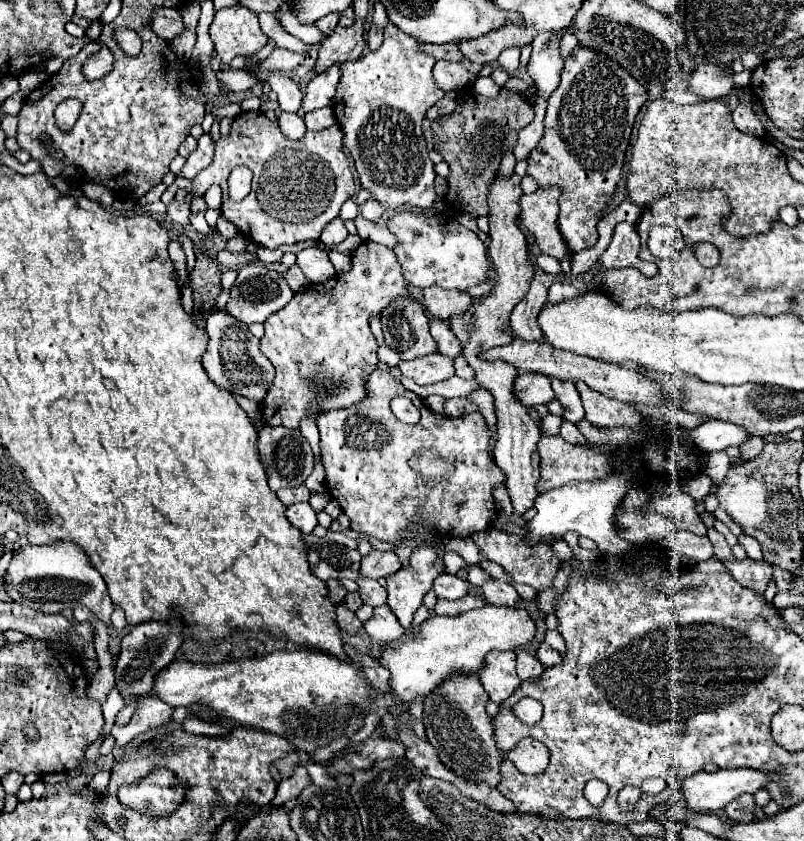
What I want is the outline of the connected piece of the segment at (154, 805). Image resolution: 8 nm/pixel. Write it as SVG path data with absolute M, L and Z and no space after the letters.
M157 768L141 782L123 786L119 790L119 800L121 804L133 806L143 814L165 816L181 804L183 790L183 784L175 780L175 774L171 770Z

